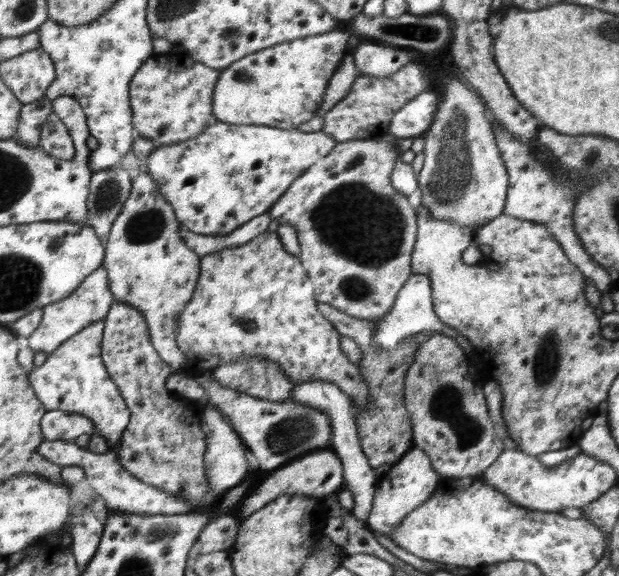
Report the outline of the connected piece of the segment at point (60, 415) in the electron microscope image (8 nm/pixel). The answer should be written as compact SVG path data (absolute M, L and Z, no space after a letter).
M63 410L47 411L41 420L42 433L44 440L74 440L82 435L93 435L95 424L87 416L75 412L66 412Z

